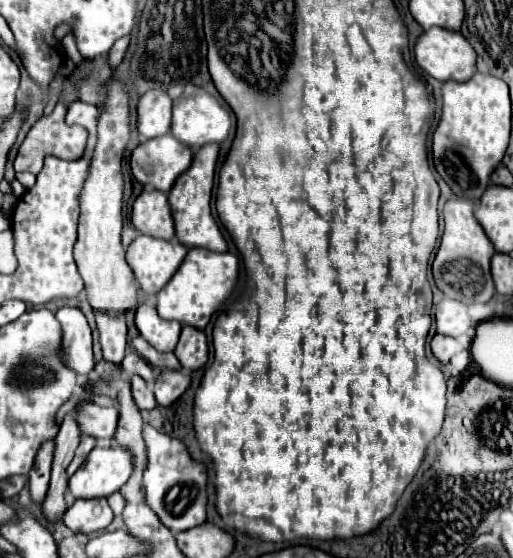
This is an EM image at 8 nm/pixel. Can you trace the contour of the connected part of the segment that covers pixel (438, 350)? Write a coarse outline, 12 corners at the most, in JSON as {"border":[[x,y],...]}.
{"border":[[432,338],[430,348],[442,364],[460,350],[454,338]]}

